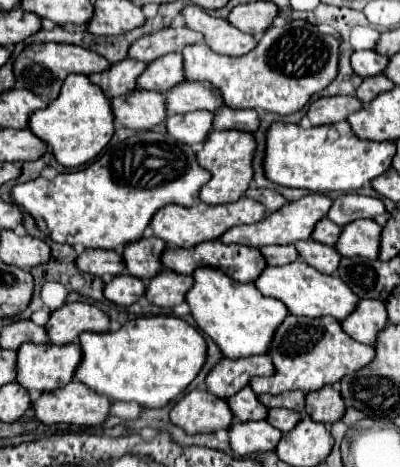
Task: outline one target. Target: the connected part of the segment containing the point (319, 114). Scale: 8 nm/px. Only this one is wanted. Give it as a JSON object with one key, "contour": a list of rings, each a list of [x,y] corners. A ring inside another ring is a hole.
{"contour":[[[328,96],[310,104],[308,118],[314,126],[334,124],[346,120],[348,114],[354,114],[362,108],[364,104],[356,96]]]}

